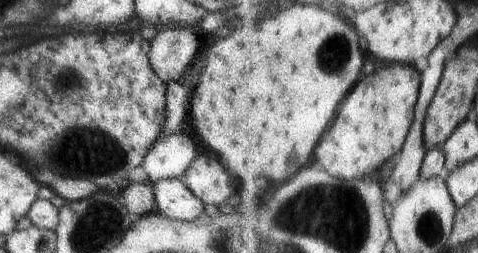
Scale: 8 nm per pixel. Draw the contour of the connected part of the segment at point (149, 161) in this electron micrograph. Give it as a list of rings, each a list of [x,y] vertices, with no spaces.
[[[162,130],[144,157],[142,168],[152,183],[179,179],[197,155],[192,139],[185,132]]]

